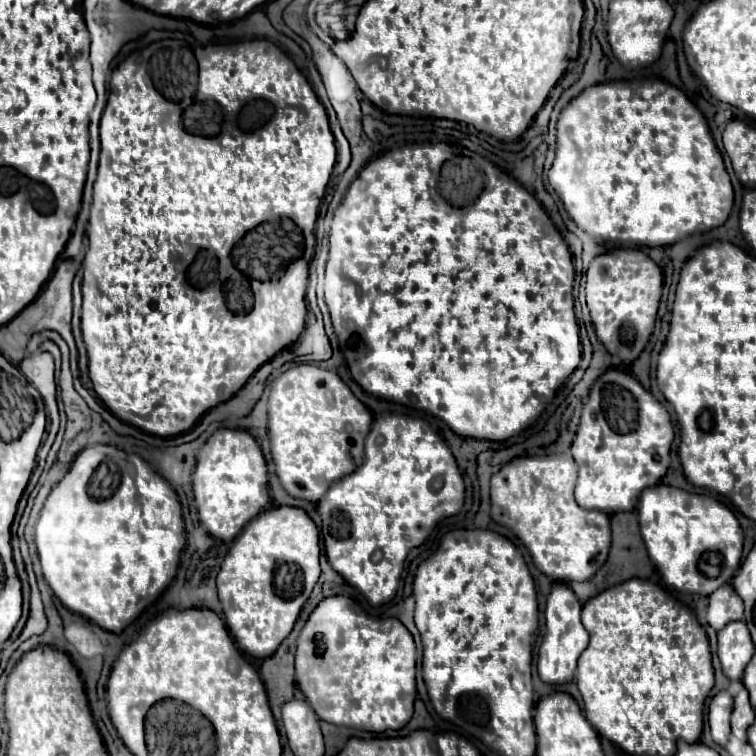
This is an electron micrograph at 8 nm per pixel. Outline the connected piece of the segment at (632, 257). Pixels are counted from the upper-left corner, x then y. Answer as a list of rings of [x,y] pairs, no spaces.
[[[618,249],[592,259],[586,281],[586,303],[598,339],[610,355],[632,363],[646,347],[662,297],[662,271],[642,251]]]

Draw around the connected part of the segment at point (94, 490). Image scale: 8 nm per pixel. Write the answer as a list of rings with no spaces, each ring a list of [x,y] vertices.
[[[94,443],[92,447],[86,447],[78,453],[70,471],[64,475],[64,479],[48,495],[48,499],[42,507],[40,519],[36,523],[36,529],[34,529],[34,541],[38,547],[38,557],[40,557],[44,579],[52,587],[54,595],[62,601],[62,605],[66,605],[74,613],[88,617],[90,621],[98,623],[106,631],[120,633],[120,631],[124,631],[124,627],[128,627],[140,615],[147,605],[153,603],[174,579],[176,569],[178,569],[178,561],[180,561],[180,551],[184,547],[184,519],[182,519],[181,505],[178,503],[174,489],[156,471],[152,471],[150,465],[142,457],[135,453],[126,453],[126,450],[120,447],[120,443],[118,445]]]

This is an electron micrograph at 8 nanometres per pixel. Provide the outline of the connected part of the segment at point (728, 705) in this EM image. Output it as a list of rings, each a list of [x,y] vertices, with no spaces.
[[[720,691],[712,697],[708,707],[708,723],[710,733],[716,745],[724,747],[730,737],[730,713],[732,713],[732,695],[728,691]]]

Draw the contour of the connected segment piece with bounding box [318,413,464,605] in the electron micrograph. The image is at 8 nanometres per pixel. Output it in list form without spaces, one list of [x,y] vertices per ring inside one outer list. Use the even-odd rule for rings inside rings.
[[[394,413],[382,414],[374,419],[366,437],[364,463],[354,473],[334,481],[318,503],[326,557],[334,571],[338,571],[346,583],[364,593],[372,605],[388,603],[398,589],[408,551],[422,545],[440,519],[456,515],[462,509],[462,503],[464,481],[444,439],[432,431],[424,419]],[[436,481],[442,485],[436,487]]]

